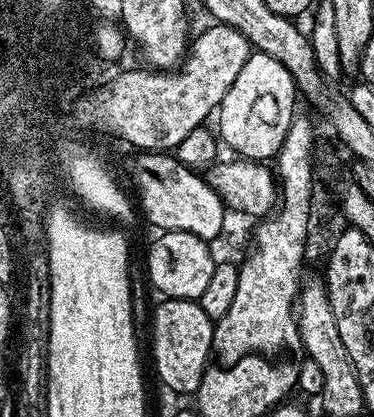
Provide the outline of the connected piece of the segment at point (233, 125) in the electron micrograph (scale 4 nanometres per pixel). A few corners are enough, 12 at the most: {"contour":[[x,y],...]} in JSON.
{"contour":[[254,51],[220,104],[216,131],[238,157],[272,161],[297,84]]}

